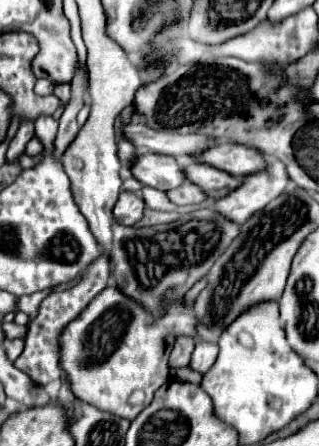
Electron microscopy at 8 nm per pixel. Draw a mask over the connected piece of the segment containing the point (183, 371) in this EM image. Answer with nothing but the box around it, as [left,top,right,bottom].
[171,366,203,384]

